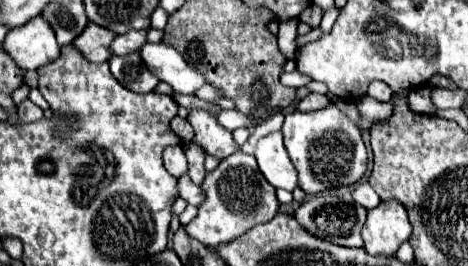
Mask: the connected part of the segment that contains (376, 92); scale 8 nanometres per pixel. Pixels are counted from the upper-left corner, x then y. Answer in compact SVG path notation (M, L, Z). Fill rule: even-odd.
M374 80L370 86L368 86L368 96L372 96L374 100L378 100L378 102L388 102L390 98L392 98L392 90L390 90L390 86L386 86L384 82L380 82L380 80Z

